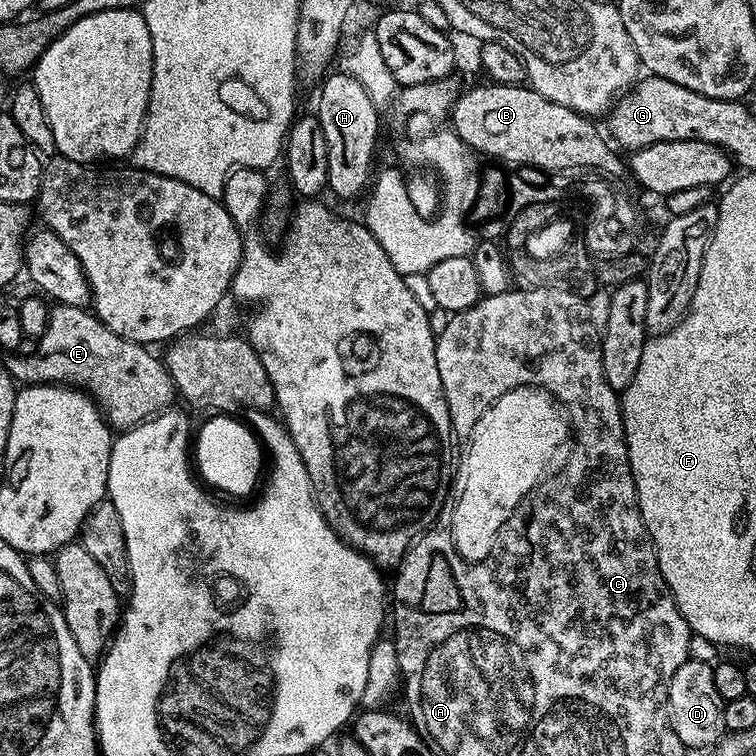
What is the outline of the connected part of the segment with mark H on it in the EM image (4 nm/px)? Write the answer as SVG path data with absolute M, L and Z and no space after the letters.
M336 72L325 75L320 88L320 105L314 108L320 118L322 134L326 134L328 147L328 186L327 191L352 200L360 191L369 187L374 176L372 155L376 152L376 135L380 132L378 105L370 98L368 85L359 75Z

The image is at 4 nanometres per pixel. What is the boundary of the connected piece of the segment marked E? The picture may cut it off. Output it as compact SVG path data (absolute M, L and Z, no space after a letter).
M56 304L48 313L48 328L39 340L43 344L52 344L52 384L86 390L113 429L134 428L157 412L165 411L173 403L172 379L163 359L159 355L155 356L151 347L114 334L114 330L110 330L110 326L103 324L87 307Z

